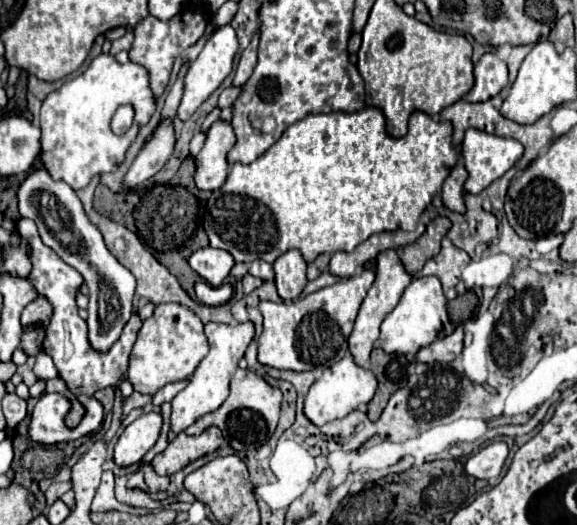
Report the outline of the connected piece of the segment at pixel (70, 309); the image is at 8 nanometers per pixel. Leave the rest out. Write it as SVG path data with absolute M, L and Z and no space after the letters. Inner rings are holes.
M20 219L16 223L18 233L26 239L26 243L30 245L30 261L32 261L32 273L30 273L30 283L36 287L36 291L44 297L50 299L50 303L54 305L54 315L48 321L46 327L46 339L44 339L44 353L52 357L54 365L60 371L62 381L68 385L70 391L74 391L74 395L78 395L84 403L84 407L92 407L94 399L92 393L104 387L114 387L120 389L122 393L122 403L128 401L128 397L132 395L132 385L126 379L126 369L128 369L128 355L132 351L132 345L136 341L136 333L142 325L142 319L134 313L130 317L130 321L124 325L124 331L120 335L120 339L108 349L108 351L96 351L92 349L90 341L88 341L88 325L86 321L78 315L78 307L76 307L76 293L80 289L80 285L84 283L84 279L80 277L80 273L76 269L72 269L70 265L66 265L50 247L46 247L38 235L36 223L32 219Z

